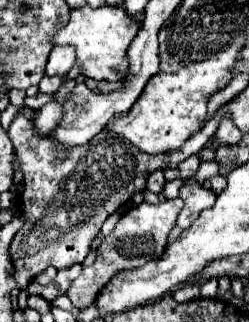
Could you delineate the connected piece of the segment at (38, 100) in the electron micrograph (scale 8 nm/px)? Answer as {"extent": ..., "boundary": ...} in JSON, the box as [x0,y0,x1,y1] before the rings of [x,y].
{"extent":[24,93,53,111],"boundary":[[[38,93],[37,95],[32,96],[32,97],[26,97],[24,101],[24,105],[37,111],[40,108],[42,108],[42,106],[44,106],[46,103],[51,101],[52,99],[53,99],[53,96],[49,94]]]}

